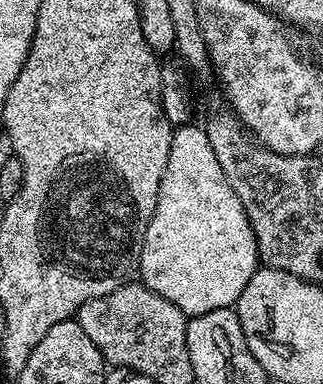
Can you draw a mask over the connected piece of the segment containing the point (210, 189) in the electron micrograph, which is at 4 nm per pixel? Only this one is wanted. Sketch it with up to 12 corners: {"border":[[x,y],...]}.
{"border":[[172,130],[138,278],[188,317],[261,266],[206,130]]}

